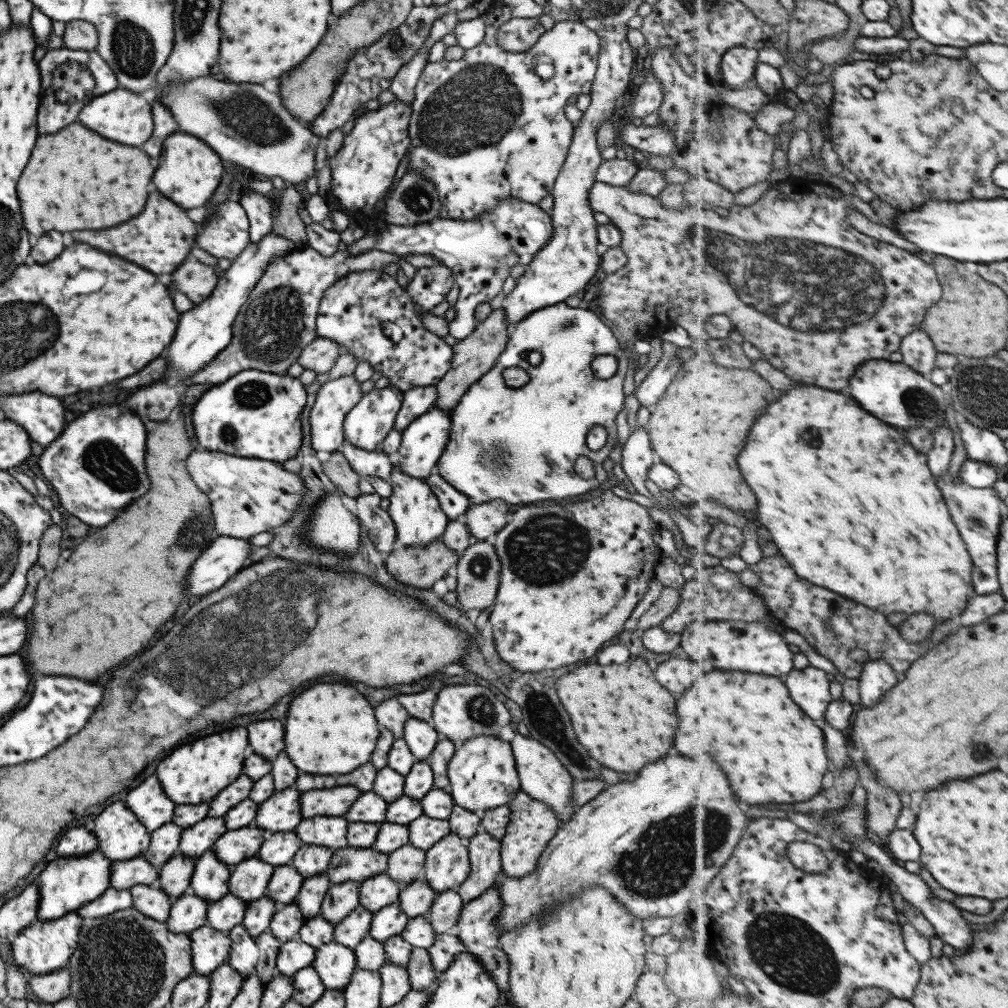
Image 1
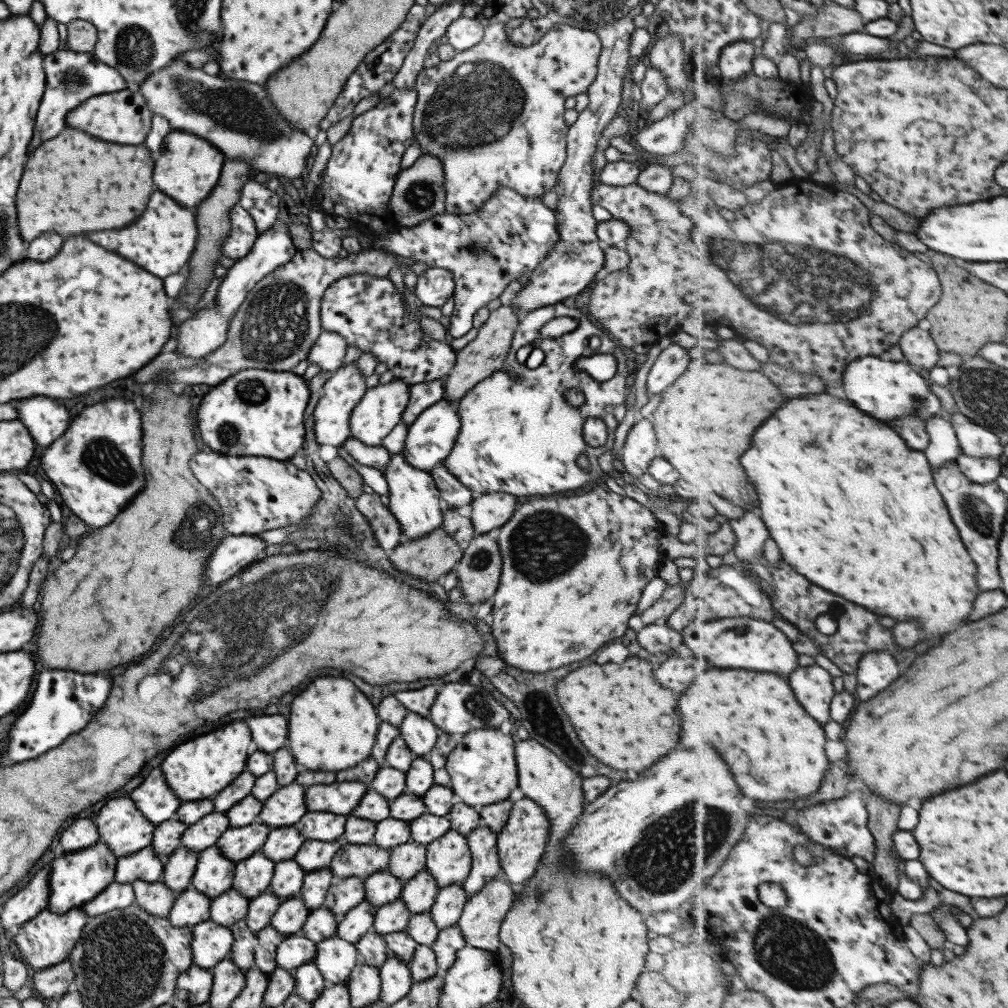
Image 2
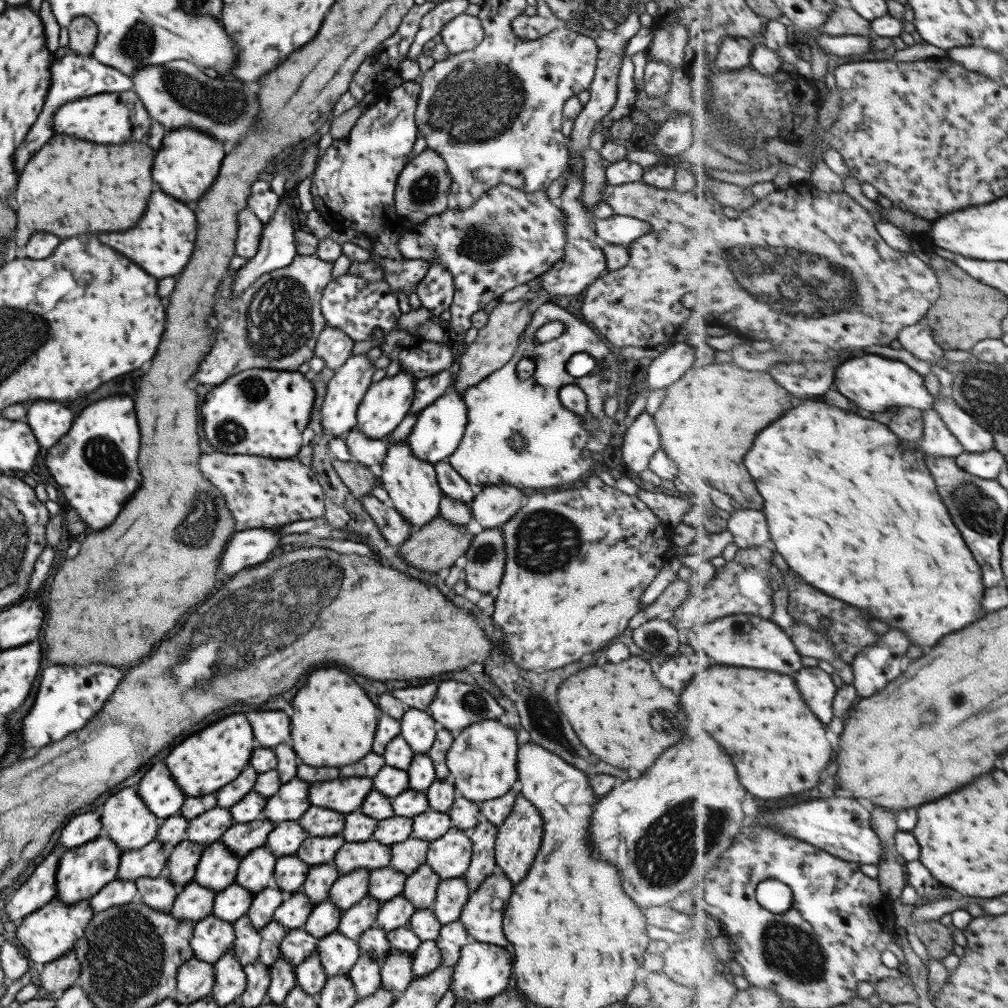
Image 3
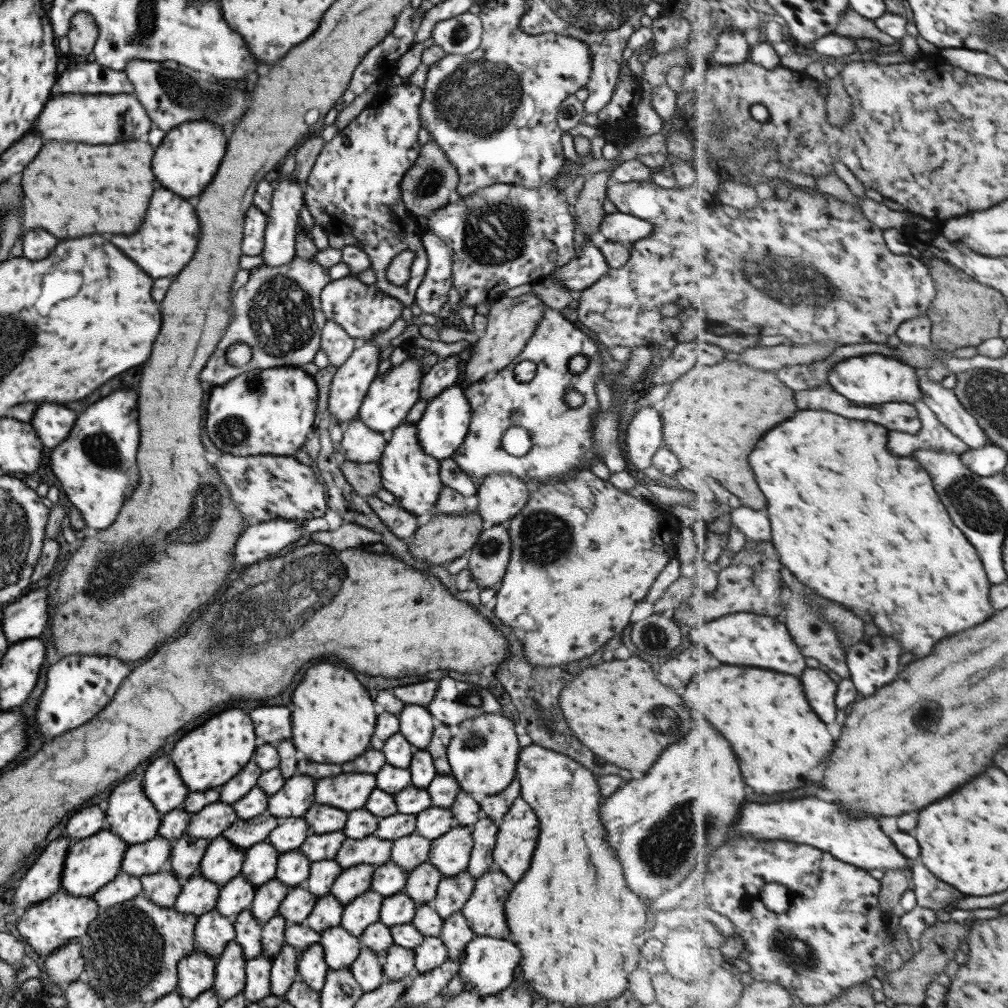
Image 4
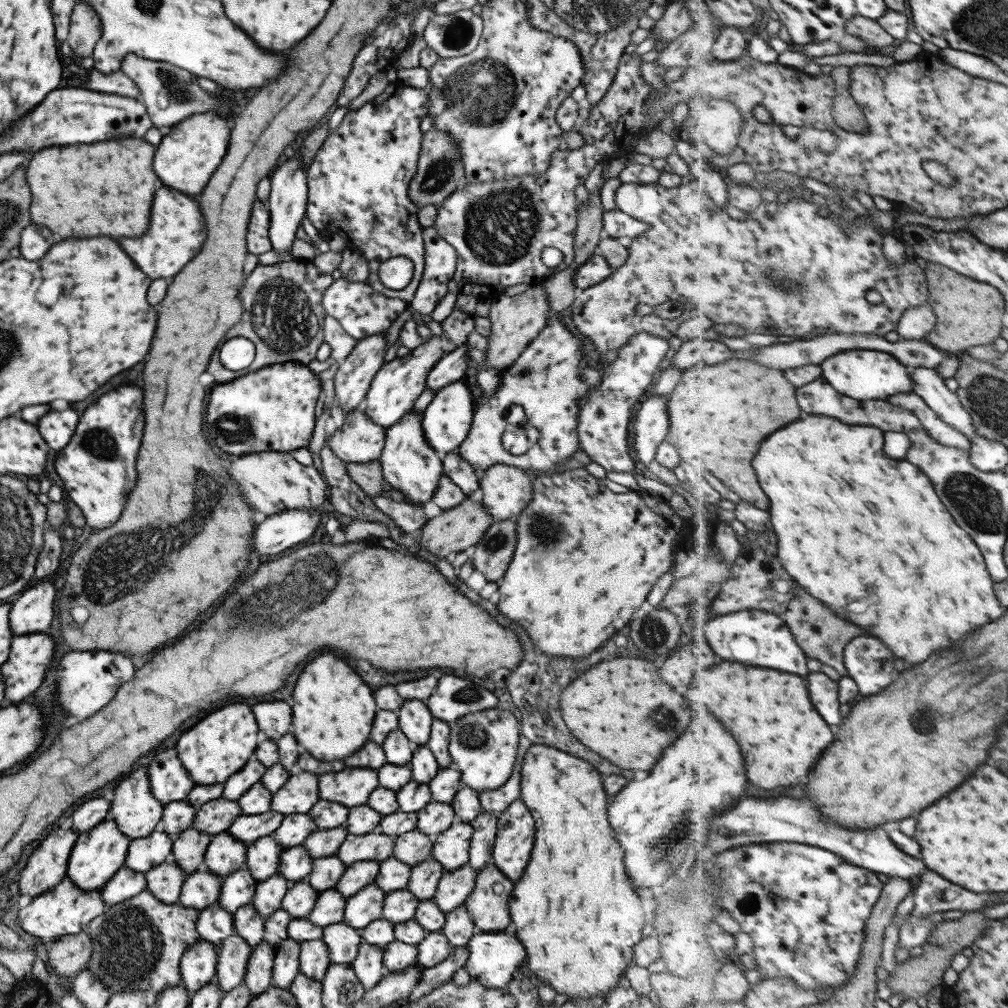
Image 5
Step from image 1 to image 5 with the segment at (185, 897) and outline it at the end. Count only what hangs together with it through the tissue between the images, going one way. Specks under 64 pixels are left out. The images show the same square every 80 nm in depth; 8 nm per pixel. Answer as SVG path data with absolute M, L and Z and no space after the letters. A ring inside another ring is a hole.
M205 868L189 873L182 881L178 903L199 912L217 900L220 883L221 878Z

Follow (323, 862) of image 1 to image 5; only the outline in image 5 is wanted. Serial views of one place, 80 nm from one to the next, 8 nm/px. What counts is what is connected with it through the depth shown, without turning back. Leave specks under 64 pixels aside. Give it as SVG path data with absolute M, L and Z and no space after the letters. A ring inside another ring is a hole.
M344 826L327 830L316 829L307 835L307 838L302 842L302 846L312 860L327 858L327 856L336 854L346 834L347 830Z

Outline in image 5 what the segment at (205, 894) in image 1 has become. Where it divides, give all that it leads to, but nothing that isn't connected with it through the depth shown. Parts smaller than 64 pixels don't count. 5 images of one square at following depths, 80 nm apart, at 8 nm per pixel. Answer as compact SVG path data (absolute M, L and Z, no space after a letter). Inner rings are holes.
M226 831L214 834L205 848L203 868L223 879L244 866L245 848L243 842Z

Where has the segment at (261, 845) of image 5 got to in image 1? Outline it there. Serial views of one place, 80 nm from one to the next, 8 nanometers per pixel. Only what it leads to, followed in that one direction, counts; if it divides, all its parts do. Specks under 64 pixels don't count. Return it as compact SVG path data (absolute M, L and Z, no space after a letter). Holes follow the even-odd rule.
M257 857L239 862L231 868L228 892L246 903L265 896L273 869Z

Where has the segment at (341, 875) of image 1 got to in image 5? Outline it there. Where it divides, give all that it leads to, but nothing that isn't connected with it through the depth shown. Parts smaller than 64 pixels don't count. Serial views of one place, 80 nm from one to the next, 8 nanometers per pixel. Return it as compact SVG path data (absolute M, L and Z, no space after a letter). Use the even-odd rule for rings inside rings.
M375 831L359 836L347 833L335 858L339 858L346 867L355 862L369 860L379 863L392 857L393 842L392 836Z

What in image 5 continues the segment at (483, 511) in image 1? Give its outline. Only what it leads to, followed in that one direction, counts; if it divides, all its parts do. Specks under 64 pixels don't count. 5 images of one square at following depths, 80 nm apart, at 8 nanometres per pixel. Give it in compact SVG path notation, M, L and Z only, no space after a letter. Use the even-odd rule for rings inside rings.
M494 464L481 472L478 483L483 490L483 497L480 503L492 516L493 522L513 519L526 507L532 497L532 479L531 473L508 464Z

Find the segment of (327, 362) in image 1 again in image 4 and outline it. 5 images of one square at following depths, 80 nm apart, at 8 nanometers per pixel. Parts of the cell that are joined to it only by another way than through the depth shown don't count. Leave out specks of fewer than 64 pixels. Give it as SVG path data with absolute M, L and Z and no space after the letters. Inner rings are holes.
M326 320L321 330L319 348L327 355L329 364L339 367L357 347L358 341L349 336L335 322Z

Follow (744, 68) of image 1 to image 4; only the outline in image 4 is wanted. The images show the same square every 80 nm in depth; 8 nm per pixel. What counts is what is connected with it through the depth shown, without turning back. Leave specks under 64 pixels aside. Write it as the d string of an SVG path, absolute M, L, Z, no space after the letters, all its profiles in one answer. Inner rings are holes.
M727 29L718 36L710 55L719 65L736 65L749 60L751 47L741 31Z

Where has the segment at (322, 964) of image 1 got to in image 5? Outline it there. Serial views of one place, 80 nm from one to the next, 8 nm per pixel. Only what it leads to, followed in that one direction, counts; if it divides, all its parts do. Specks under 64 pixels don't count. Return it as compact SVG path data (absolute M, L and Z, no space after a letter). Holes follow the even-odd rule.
M341 921L323 927L321 940L327 947L330 963L349 965L357 954L362 938L358 931Z

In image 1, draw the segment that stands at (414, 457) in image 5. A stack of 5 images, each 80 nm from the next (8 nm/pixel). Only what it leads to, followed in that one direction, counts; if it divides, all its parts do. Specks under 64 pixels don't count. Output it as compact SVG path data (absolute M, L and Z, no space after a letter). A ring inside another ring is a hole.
M392 467L387 482L392 491L388 497L389 505L386 511L395 525L396 538L403 547L424 547L430 545L433 539L439 539L449 518L439 508L438 500L426 480L412 477Z

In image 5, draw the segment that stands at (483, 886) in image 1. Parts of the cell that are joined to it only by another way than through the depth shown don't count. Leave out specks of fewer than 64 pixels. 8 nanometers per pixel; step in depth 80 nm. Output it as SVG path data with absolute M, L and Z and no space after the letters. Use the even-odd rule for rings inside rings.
M481 811L469 823L472 833L468 848L468 866L473 867L476 872L492 862L497 820L498 818L491 812Z

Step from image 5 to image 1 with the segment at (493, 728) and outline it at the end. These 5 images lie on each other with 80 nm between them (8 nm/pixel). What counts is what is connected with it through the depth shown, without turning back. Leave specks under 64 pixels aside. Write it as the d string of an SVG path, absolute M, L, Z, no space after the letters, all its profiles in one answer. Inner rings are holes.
M475 735L458 744L447 763L446 775L452 804L482 815L485 810L508 805L520 790L511 747L507 741L491 735Z

